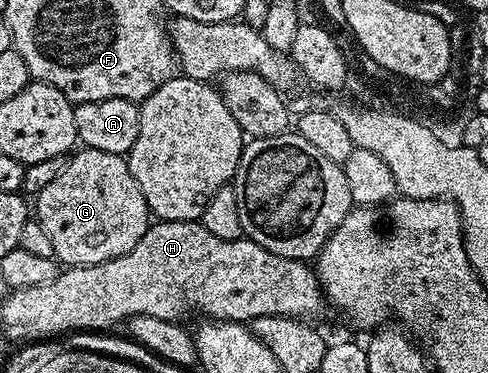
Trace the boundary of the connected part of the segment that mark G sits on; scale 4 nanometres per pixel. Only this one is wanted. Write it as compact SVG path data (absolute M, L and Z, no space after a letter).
M91 147L75 150L67 158L65 169L38 192L36 202L38 204L32 207L33 214L52 240L54 259L66 267L91 267L112 261L131 251L152 226L150 206L144 201L144 193L140 193L140 185L136 185L136 177L132 177L127 156L100 153L100 149Z

